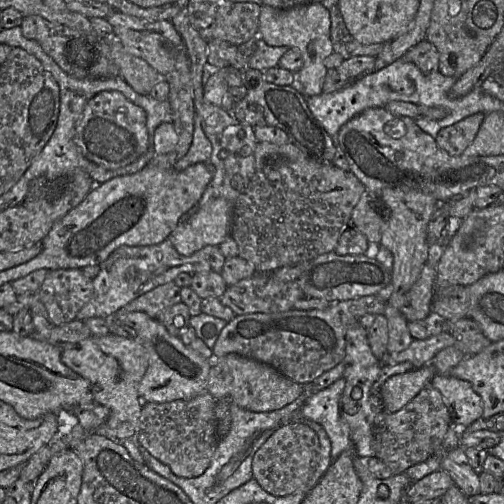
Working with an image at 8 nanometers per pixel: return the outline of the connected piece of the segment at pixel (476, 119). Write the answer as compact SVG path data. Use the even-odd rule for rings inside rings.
M479 112L445 127L435 137L437 145L451 156L460 156L474 140L486 114Z

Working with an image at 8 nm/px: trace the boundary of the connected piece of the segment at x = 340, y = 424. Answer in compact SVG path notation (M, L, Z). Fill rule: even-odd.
M342 377L328 387L311 395L301 408L301 415L320 424L331 442L332 461L352 447L349 428L343 421L339 400L345 387Z

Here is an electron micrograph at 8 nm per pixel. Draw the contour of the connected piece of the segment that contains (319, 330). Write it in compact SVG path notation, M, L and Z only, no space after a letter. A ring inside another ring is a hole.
M370 295L330 303L323 310L294 308L276 313L235 315L219 333L211 349L213 358L237 354L268 364L294 382L306 385L343 360L349 326L366 314L383 314L385 304L376 295Z

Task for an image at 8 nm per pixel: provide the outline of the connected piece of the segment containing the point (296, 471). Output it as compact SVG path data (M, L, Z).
M302 422L282 424L254 454L253 477L265 491L274 496L290 495L309 480L318 464L319 452L318 435L307 424Z

